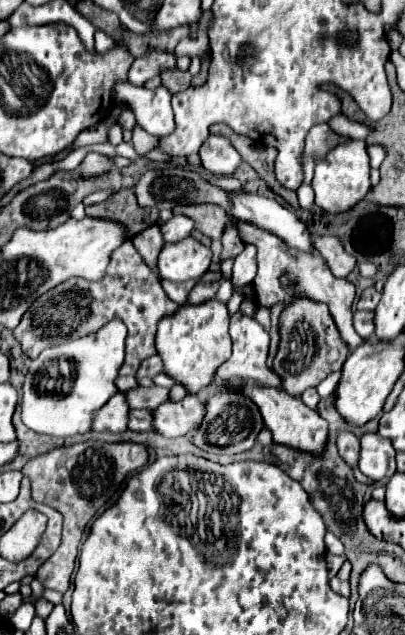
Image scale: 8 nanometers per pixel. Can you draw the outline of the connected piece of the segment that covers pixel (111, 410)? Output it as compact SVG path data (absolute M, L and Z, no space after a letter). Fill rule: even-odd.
M124 392L114 394L114 398L110 398L110 402L106 402L106 406L94 416L94 426L92 430L100 430L100 432L126 432L128 430L128 414L130 414L130 406L126 400Z

